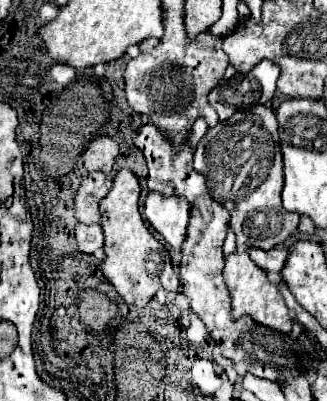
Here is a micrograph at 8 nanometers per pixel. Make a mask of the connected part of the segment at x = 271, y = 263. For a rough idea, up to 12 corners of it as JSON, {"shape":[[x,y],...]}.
{"shape":[[250,248],[250,258],[270,274],[280,274],[290,248]]}

